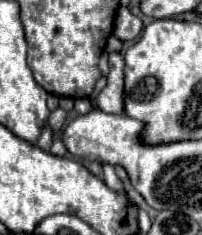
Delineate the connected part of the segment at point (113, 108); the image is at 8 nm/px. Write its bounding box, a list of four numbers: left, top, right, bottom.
[95,53,125,113]

